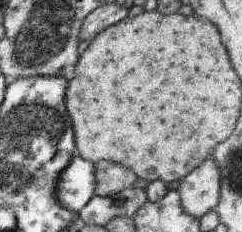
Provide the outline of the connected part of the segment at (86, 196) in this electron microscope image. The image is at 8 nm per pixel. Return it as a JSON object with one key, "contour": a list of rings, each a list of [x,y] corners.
{"contour":[[[76,154],[72,164],[62,172],[56,192],[64,208],[81,212],[96,196],[96,188],[96,164]]]}

